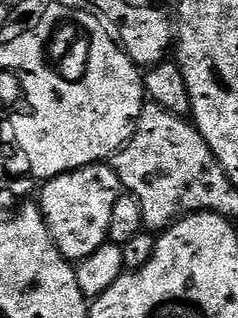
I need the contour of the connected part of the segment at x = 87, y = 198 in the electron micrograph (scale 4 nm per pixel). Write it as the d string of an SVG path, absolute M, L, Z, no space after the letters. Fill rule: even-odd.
M109 163L89 164L60 174L41 185L42 217L65 260L77 262L88 258L109 241L108 222L112 222L112 206L124 195L120 178Z

